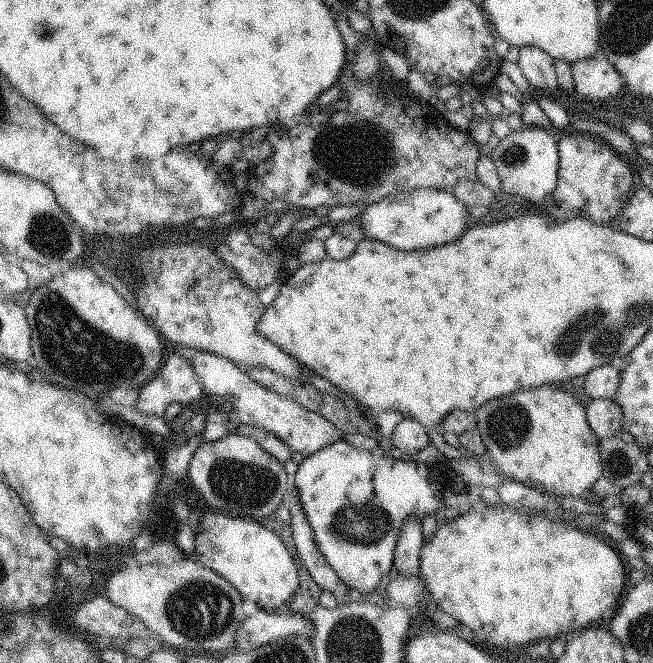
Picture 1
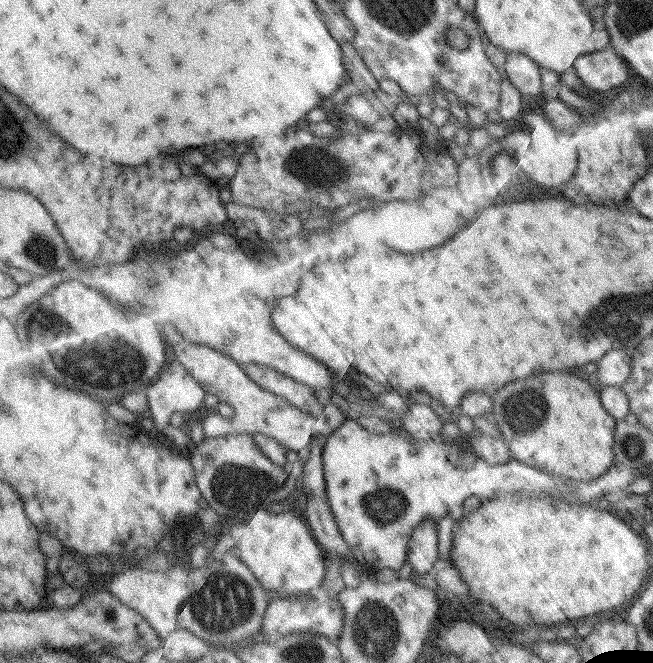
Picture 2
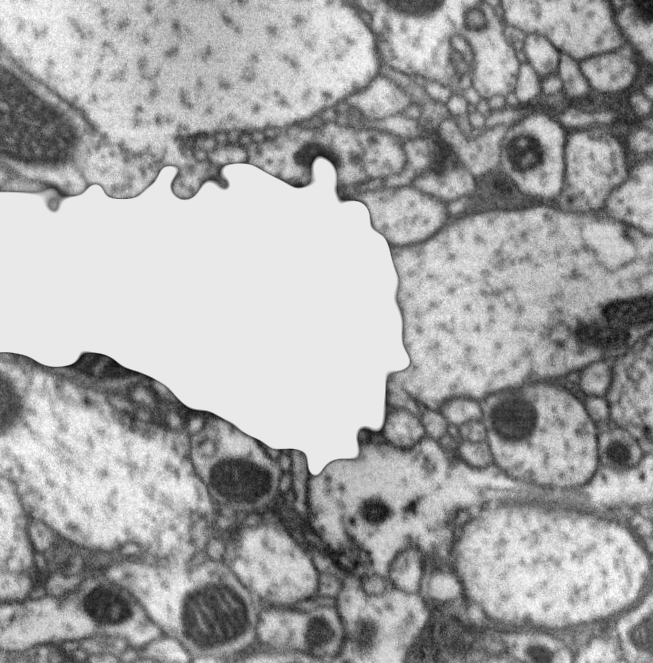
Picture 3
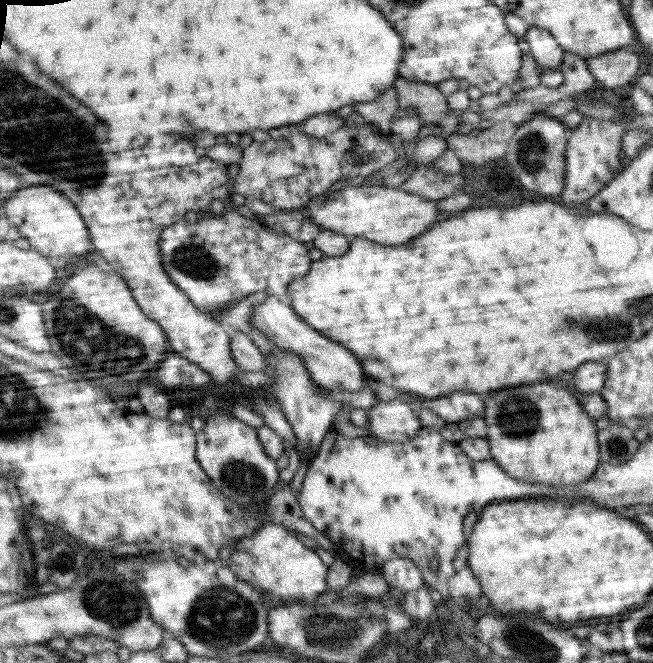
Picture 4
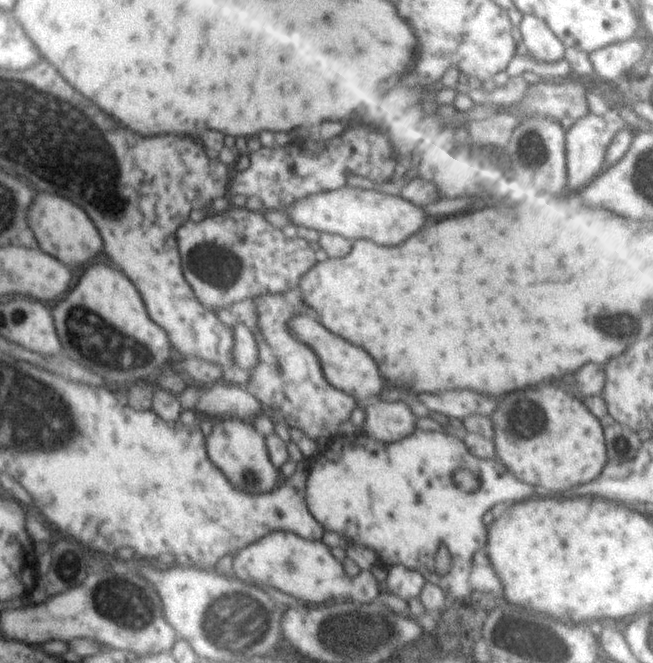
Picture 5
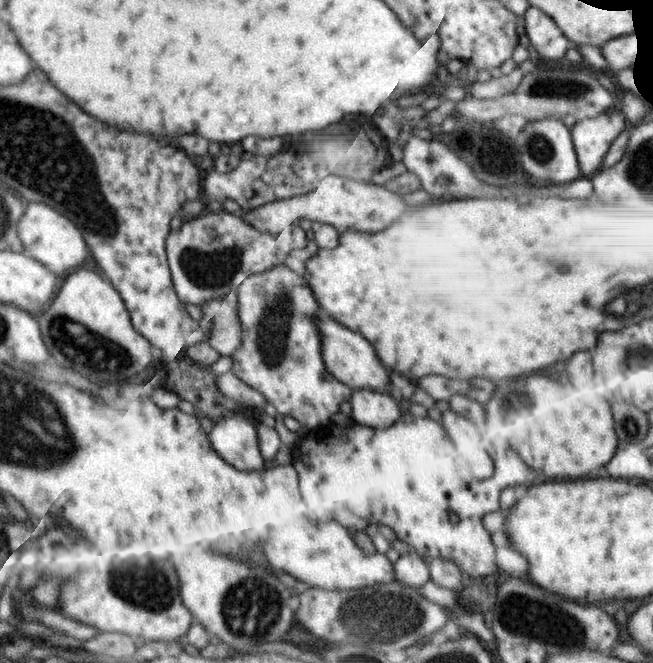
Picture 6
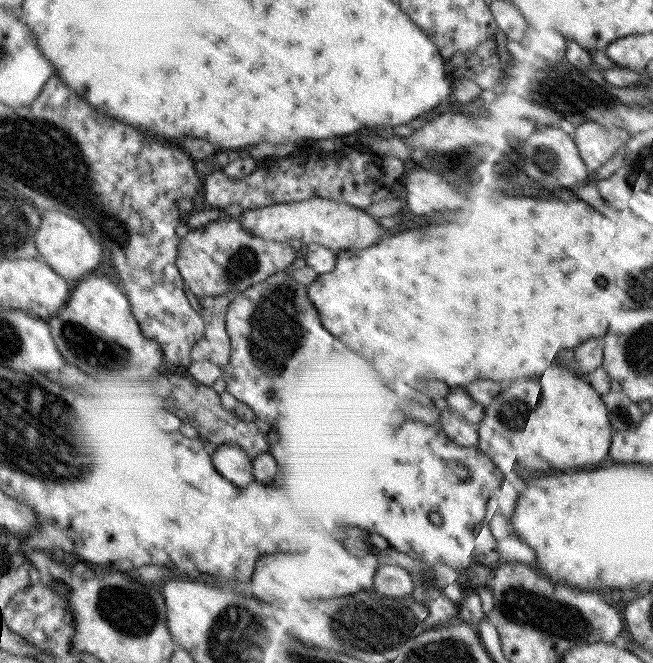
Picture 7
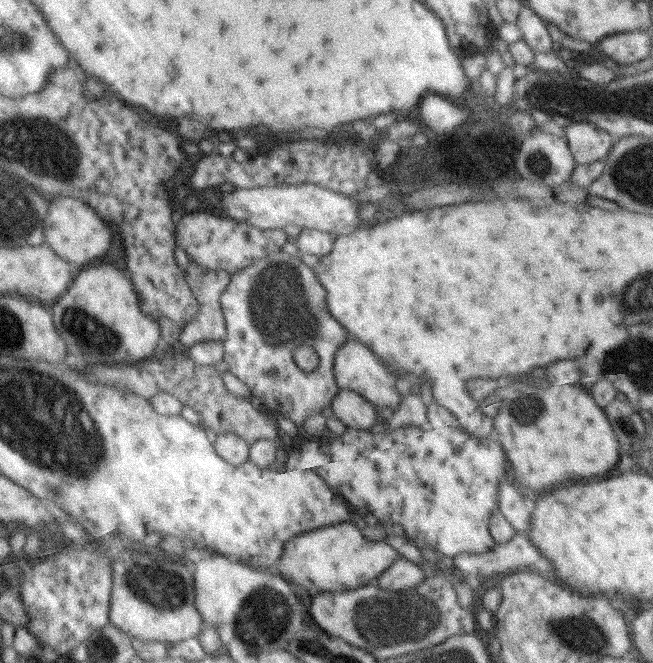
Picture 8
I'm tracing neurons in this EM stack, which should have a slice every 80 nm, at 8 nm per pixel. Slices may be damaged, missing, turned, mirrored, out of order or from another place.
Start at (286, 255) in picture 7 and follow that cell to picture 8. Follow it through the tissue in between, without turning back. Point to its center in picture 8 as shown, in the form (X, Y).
(211, 241)

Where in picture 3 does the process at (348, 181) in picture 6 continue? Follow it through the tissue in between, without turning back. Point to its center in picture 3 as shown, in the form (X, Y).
(401, 217)

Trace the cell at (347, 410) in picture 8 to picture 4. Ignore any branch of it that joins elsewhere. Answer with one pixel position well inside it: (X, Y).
(393, 421)

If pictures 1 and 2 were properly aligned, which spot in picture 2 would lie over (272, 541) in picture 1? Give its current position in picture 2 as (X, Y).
(287, 529)

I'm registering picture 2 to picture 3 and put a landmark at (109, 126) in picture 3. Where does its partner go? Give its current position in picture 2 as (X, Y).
(94, 138)

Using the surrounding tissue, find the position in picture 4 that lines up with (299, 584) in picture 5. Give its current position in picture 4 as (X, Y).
(293, 580)

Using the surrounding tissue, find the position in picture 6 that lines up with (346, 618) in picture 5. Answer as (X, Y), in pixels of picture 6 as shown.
(354, 603)

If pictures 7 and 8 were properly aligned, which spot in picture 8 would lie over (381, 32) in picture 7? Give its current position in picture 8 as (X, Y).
(377, 18)

